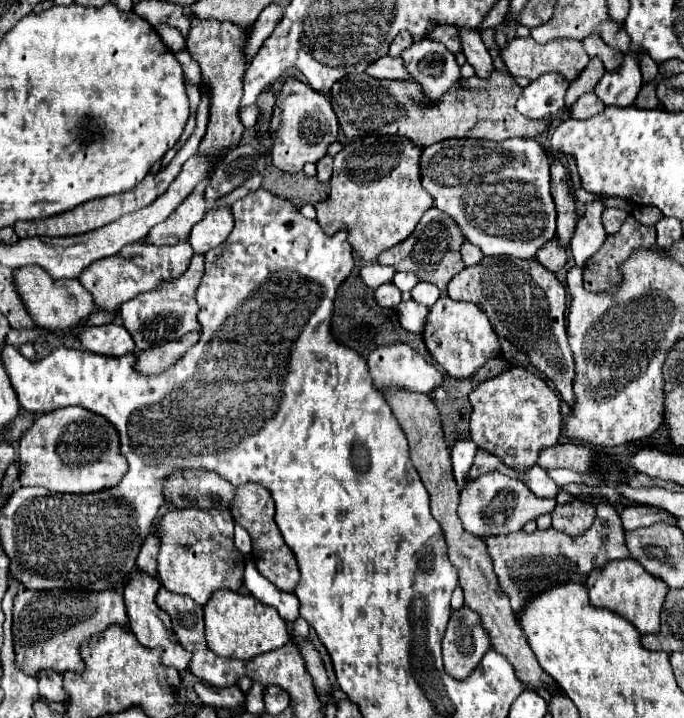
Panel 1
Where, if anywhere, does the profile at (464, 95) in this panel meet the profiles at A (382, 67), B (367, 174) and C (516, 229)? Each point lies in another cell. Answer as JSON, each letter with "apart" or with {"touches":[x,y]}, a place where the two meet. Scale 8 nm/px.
{"A":{"touches":[385,79]},"B":{"touches":[388,135]},"C":{"touches":[479,138]}}

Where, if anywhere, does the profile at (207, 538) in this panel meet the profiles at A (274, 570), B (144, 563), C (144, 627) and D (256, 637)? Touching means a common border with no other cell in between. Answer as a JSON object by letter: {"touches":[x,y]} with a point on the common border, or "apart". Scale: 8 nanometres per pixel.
{"A":{"touches":[232,515]},"B":{"touches":[159,549]},"C":{"touches":[159,580]},"D":{"touches":[219,590]}}

